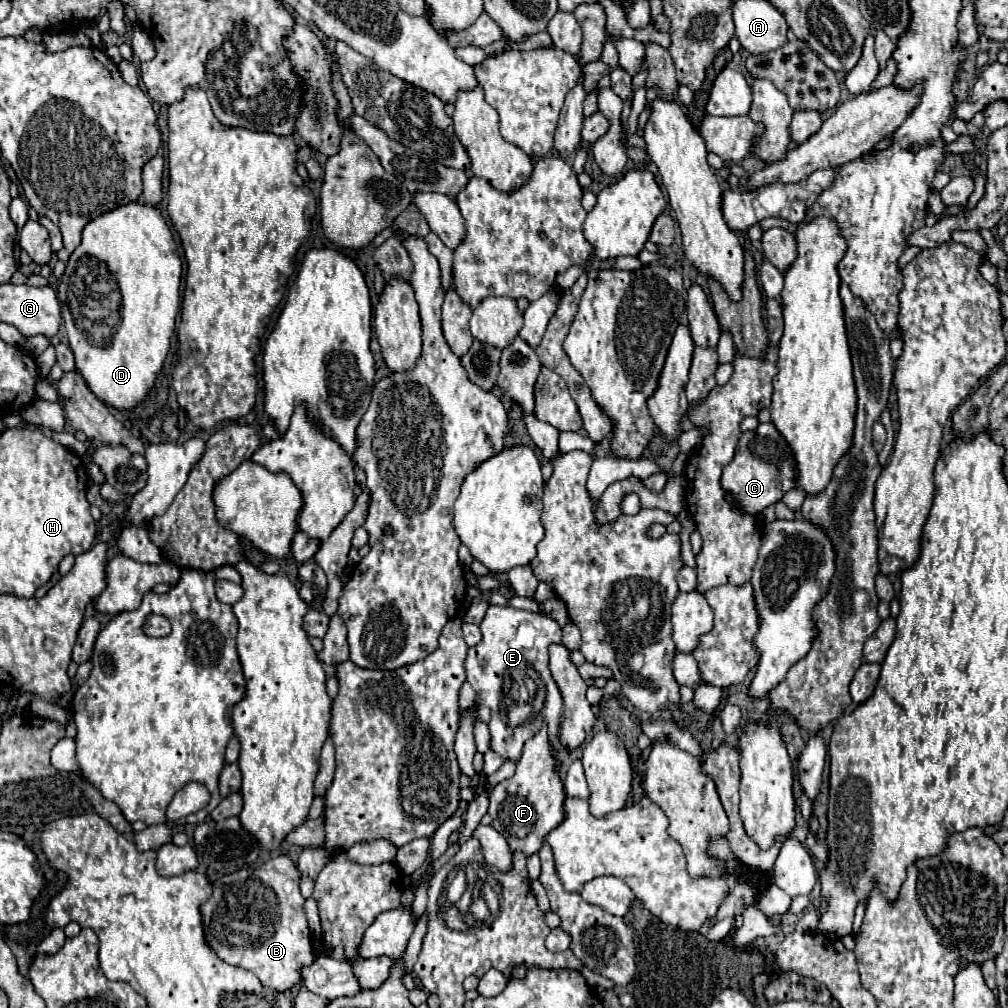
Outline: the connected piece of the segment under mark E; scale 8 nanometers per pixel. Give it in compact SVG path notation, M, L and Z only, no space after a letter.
M489 606L481 628L483 640L467 652L467 680L477 692L475 704L491 710L491 750L503 760L519 762L523 744L537 734L543 724L549 726L551 744L557 744L559 738L563 698L547 668L547 648L551 644L561 644L561 628L545 614L533 614L511 606Z

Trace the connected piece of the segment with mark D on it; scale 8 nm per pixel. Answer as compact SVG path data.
M127 202L97 216L83 228L83 240L69 256L67 268L59 282L57 298L61 302L61 316L69 336L69 346L75 354L77 370L89 390L105 404L129 410L151 390L165 362L171 334L175 330L181 270L183 264L175 238L163 214L155 206L145 202Z

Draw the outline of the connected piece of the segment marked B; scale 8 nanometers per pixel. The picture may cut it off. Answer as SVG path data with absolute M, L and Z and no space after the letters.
M275 856L253 870L239 870L213 882L213 896L203 904L207 942L227 964L253 972L263 986L287 992L303 976L301 970L315 962L311 932L299 892L299 870L289 856Z

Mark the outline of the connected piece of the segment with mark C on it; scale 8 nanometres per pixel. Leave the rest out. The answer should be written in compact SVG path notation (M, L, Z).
M759 424L757 430L741 434L735 450L735 458L723 468L723 476L721 476L721 488L731 508L737 508L749 516L757 516L767 506L777 504L785 496L785 486L783 488L777 486L777 472L779 472L779 482L781 484L787 482L787 490L795 488L797 464L789 444L779 434L779 430L773 424Z

